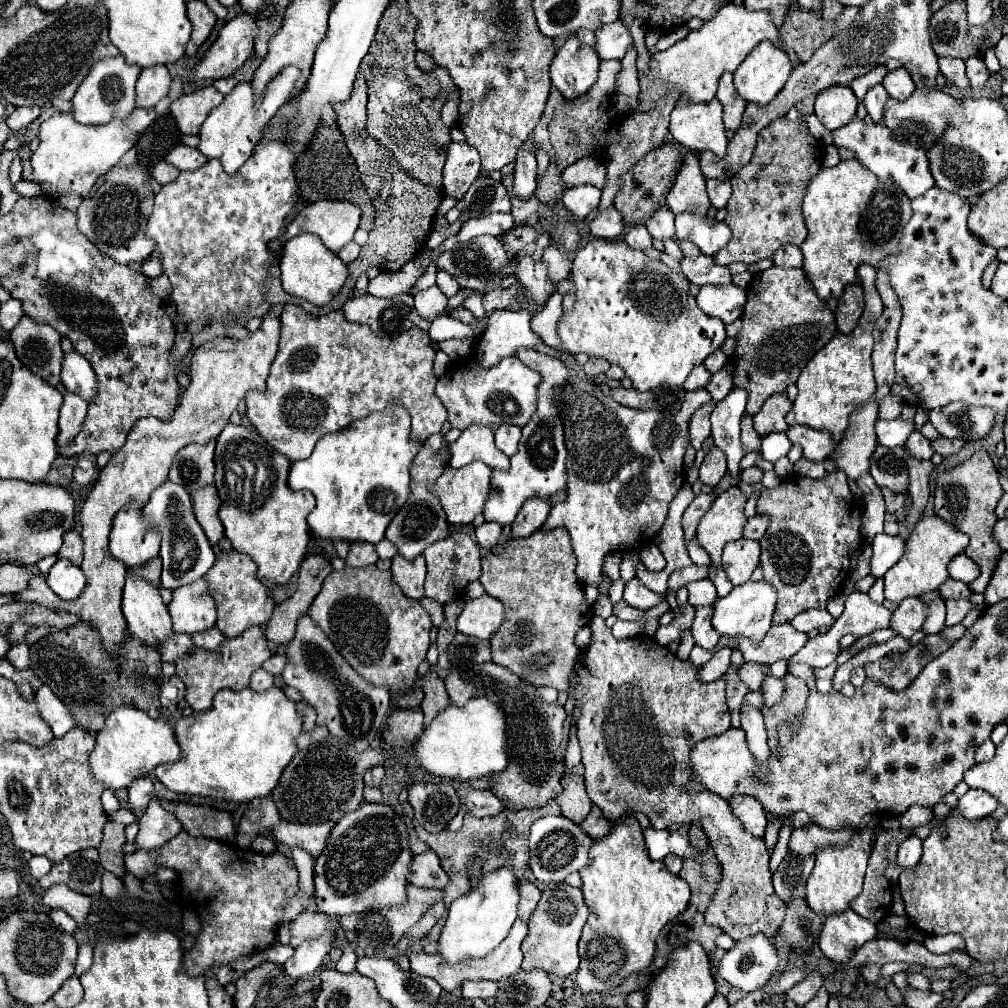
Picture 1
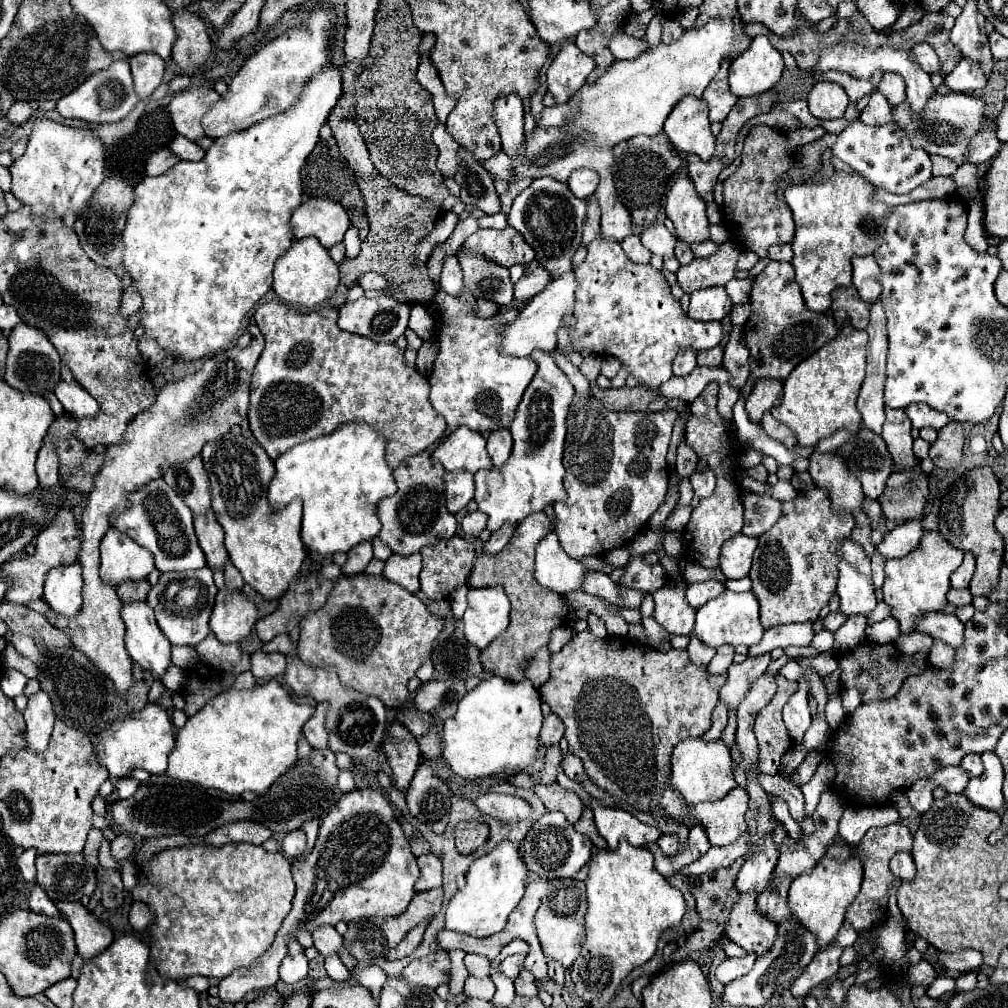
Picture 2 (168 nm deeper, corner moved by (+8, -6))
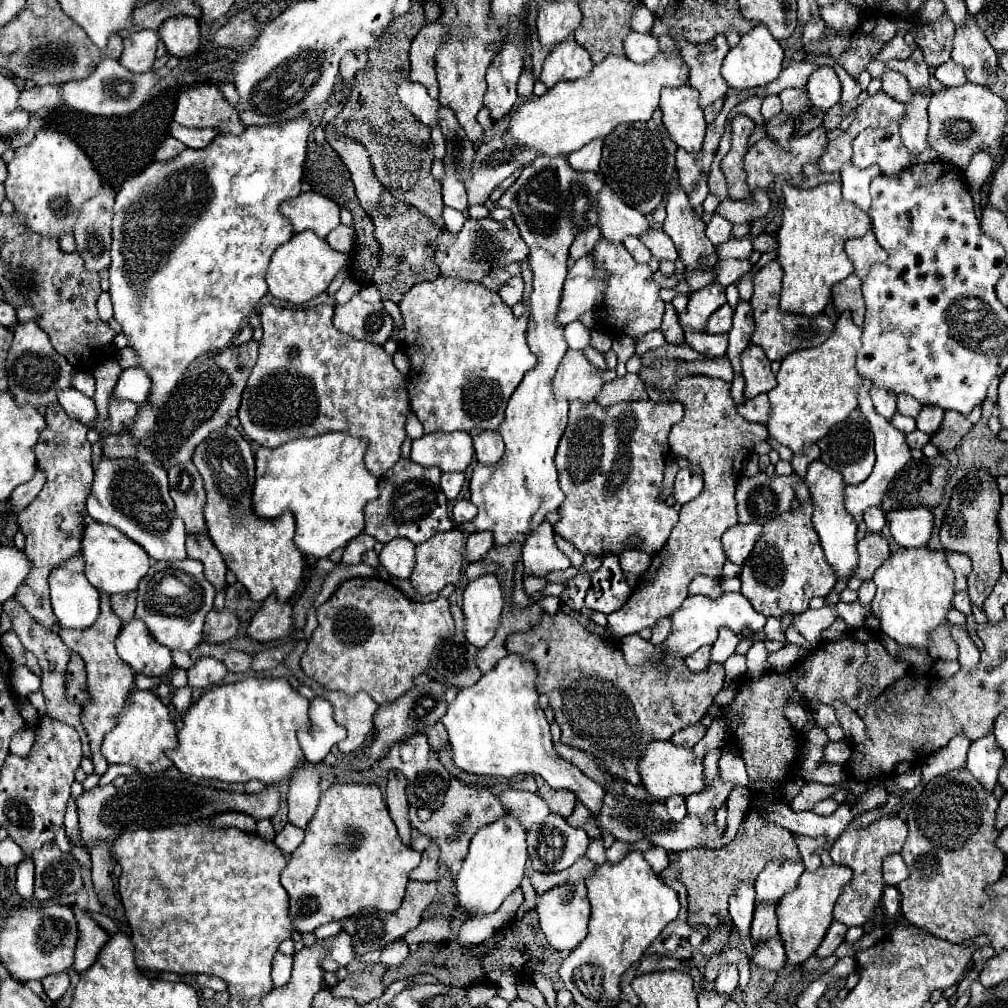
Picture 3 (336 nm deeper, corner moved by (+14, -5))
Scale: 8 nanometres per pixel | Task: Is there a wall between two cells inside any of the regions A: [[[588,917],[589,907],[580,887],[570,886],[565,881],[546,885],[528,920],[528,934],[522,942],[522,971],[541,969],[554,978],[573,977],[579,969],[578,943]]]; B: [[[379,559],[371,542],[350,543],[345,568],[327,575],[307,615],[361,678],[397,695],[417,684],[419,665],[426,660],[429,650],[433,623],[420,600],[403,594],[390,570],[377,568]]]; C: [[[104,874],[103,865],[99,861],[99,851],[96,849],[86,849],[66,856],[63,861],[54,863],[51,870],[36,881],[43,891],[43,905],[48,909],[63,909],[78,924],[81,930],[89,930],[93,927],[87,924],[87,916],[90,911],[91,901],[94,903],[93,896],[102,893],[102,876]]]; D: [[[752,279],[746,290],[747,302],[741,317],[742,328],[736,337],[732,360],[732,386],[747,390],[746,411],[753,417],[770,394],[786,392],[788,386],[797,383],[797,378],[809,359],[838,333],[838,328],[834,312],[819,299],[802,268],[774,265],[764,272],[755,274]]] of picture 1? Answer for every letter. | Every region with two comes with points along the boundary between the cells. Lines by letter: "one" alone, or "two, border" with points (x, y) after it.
A: one
B: two, border (346, 565), (353, 567), (375, 565)
C: two, border (43, 892), (54, 883), (62, 882), (75, 891), (92, 897)
D: one

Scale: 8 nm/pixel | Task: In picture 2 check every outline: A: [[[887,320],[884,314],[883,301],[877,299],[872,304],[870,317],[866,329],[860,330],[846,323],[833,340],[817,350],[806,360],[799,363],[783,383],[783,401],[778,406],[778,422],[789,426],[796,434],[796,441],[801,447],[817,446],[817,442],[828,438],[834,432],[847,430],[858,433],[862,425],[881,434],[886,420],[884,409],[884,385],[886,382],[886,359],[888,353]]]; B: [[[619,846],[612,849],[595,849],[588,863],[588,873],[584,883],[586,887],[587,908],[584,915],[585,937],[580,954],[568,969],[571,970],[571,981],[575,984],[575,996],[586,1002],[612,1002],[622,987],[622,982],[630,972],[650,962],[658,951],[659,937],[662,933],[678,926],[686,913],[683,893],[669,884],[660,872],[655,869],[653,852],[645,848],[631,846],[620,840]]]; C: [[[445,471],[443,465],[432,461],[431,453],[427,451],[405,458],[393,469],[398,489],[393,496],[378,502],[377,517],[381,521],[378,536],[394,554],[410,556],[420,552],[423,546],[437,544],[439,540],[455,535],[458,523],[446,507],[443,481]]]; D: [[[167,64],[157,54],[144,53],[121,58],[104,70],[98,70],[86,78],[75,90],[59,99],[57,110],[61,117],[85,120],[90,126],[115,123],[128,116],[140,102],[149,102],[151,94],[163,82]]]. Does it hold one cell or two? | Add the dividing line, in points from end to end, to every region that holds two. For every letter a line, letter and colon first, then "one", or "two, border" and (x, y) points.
A: two, border (866, 329), (865, 374), (856, 399), (856, 409), (860, 414), (862, 424)
B: one
C: one
D: two, border (129, 58), (129, 69), (134, 92), (141, 101)

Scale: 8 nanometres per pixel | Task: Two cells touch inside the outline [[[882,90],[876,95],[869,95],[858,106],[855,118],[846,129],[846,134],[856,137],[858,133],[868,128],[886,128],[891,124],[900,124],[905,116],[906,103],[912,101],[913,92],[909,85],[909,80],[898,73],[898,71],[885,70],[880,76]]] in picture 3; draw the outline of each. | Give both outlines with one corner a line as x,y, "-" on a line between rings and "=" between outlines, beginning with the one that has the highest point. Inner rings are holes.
885,70
880,76
880,81
882,81
883,92
887,93
889,97
893,97
893,99
905,104
912,101
913,92
909,80
903,74
898,73
898,71
=
883,90
869,95
858,106
855,118
846,129
846,134
856,137
868,128
886,128
891,124
900,124
905,116
906,104
889,97

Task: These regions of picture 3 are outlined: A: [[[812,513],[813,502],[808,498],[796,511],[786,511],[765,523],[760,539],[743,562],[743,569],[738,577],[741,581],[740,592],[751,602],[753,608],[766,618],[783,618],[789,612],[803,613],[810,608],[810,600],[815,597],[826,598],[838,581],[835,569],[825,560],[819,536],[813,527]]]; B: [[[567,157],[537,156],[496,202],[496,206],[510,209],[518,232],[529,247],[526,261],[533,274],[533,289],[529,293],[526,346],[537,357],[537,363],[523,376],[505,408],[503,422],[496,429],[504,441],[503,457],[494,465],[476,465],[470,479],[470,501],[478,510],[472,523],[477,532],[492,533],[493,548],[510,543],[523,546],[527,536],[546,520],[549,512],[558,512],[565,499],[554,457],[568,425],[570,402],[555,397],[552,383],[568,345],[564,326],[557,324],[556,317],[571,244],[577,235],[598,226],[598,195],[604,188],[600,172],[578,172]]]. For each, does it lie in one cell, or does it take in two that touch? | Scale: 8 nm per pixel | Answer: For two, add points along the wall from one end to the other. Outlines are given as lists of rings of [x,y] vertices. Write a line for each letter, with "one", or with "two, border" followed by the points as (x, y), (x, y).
A: one
B: one

